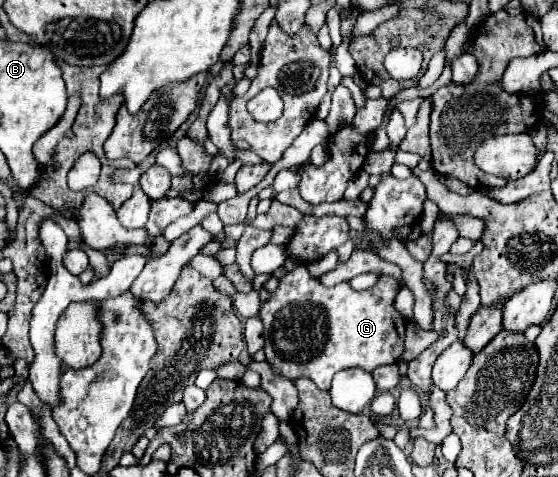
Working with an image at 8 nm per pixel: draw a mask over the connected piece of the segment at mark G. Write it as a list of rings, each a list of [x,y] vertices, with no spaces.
[[[297,266],[295,270],[287,272],[285,278],[279,280],[279,288],[271,294],[269,300],[261,304],[259,318],[263,320],[263,336],[265,336],[265,356],[271,364],[271,370],[289,378],[297,380],[301,376],[313,380],[319,388],[329,390],[331,378],[335,372],[359,366],[367,372],[373,372],[377,366],[397,362],[403,354],[403,340],[405,340],[405,324],[403,316],[397,314],[393,308],[395,294],[399,292],[399,284],[391,276],[381,276],[379,282],[363,292],[357,292],[349,286],[349,282],[341,282],[333,288],[323,286],[317,278],[309,276],[305,266]]]

